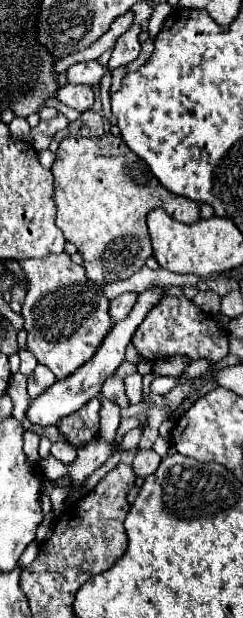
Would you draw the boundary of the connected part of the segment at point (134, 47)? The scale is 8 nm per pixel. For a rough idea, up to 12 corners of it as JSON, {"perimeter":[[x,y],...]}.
{"perimeter":[[133,24],[114,45],[108,71],[128,65],[140,53],[140,25]]}

